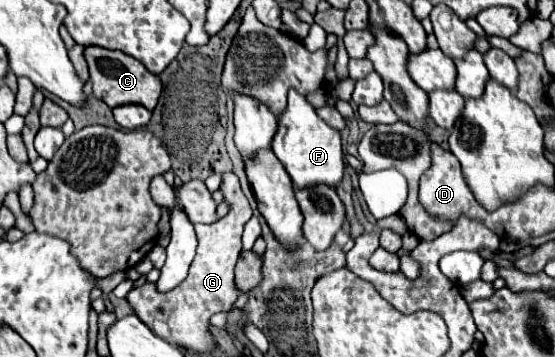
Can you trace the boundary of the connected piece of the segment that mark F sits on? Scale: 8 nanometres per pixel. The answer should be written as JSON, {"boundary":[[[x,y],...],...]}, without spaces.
{"boundary":[[[294,88],[288,92],[288,106],[278,116],[278,132],[274,134],[272,150],[276,158],[284,164],[296,188],[306,188],[310,184],[336,186],[344,176],[344,154],[340,144],[340,132],[330,128],[318,114],[316,108]]]}

